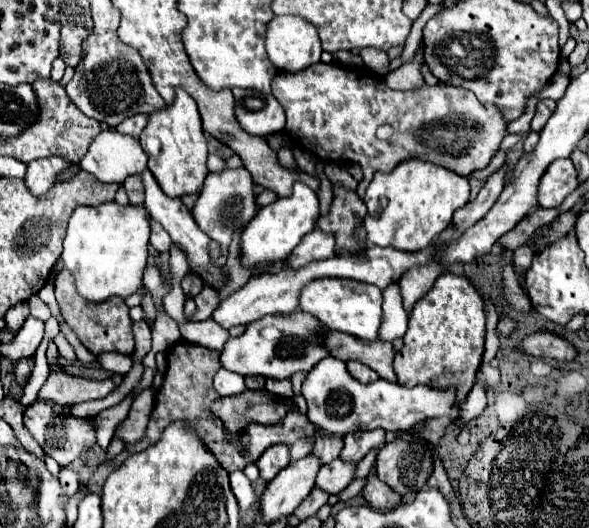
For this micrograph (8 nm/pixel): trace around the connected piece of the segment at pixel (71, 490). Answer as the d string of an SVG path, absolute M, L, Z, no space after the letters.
M61 468L59 480L61 480L61 484L63 484L63 490L65 490L65 496L67 496L67 498L77 492L77 488L79 488L79 476L77 476L73 470Z

